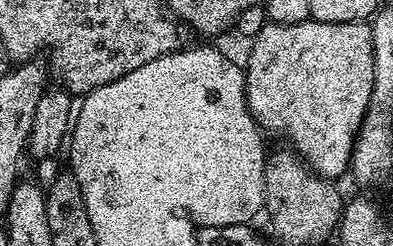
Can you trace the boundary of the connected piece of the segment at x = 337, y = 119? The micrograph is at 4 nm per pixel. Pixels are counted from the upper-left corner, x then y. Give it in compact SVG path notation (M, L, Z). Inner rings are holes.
M311 19L295 24L267 22L251 44L250 57L244 60L246 101L258 127L287 136L289 147L321 177L347 175L354 158L354 142L372 98L374 55L369 23L322 24Z

